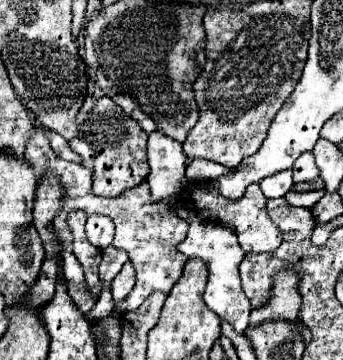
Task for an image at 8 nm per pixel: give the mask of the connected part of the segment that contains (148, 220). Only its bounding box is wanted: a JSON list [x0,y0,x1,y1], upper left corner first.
[25,124,189,314]

